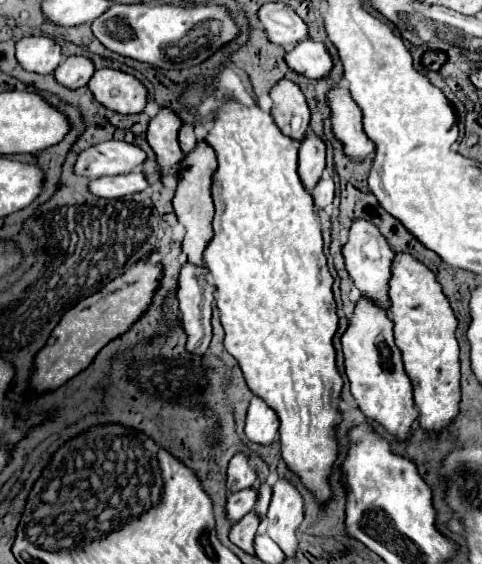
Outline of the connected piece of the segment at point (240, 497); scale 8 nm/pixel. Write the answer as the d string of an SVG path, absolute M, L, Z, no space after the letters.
M256 488L232 492L232 494L228 496L228 504L226 504L228 518L230 518L232 522L238 522L242 516L246 516L250 510L254 510L256 498L258 498L258 490L256 490Z

